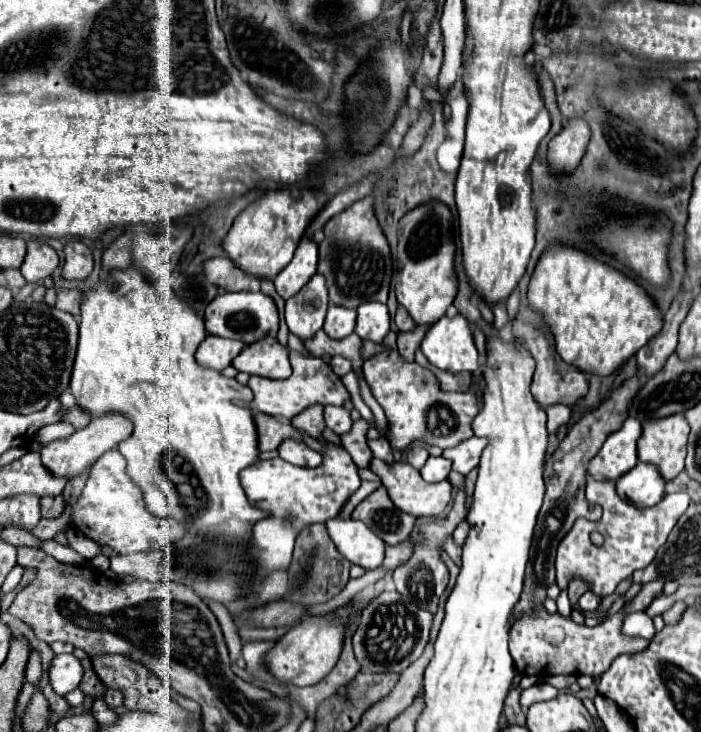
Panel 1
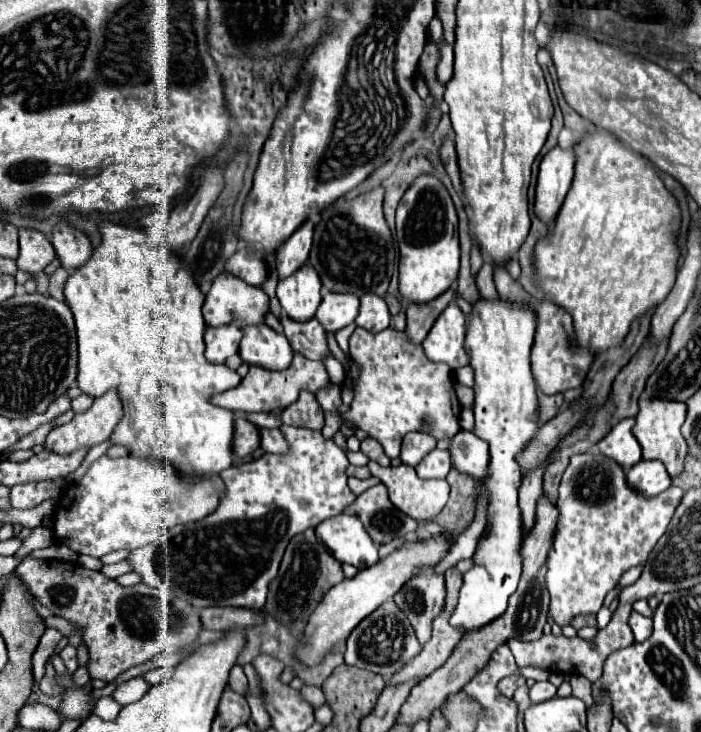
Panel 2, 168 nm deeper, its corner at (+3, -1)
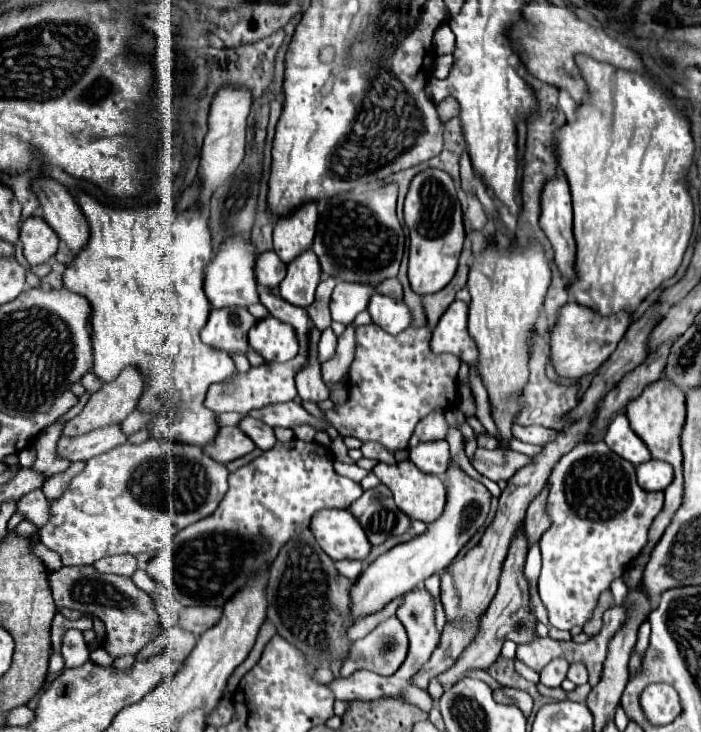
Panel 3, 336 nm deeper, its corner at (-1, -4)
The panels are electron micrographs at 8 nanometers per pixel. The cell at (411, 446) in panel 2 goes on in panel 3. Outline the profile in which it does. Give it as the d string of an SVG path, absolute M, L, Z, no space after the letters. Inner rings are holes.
M434 410L434 414L422 418L422 422L418 422L416 430L410 438L408 448L420 444L420 442L428 442L428 440L442 440L446 436L448 424L444 420L444 410Z

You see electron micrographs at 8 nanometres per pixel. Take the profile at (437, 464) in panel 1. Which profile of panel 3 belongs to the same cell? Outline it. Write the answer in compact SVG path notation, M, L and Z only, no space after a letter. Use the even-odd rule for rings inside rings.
M422 442L422 446L414 446L414 450L410 450L410 460L428 474L438 474L442 476L448 468L448 460L450 460L450 450L448 450L448 442Z

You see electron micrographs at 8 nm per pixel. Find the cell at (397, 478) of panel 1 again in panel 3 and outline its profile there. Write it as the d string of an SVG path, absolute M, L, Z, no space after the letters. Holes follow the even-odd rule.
M410 460L392 464L392 466L380 462L380 464L374 466L372 472L382 480L382 484L386 484L392 490L396 506L400 506L400 510L404 514L408 514L412 520L422 520L422 522L430 524L430 522L434 522L442 514L444 504L446 504L446 486L444 486L440 476L424 474Z

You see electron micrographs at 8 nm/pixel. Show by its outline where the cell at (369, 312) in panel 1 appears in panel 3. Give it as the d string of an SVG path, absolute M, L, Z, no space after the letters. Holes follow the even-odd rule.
M372 294L368 312L372 314L372 320L382 326L388 334L400 334L412 324L412 312L404 304L404 300L394 300L392 296L384 294Z

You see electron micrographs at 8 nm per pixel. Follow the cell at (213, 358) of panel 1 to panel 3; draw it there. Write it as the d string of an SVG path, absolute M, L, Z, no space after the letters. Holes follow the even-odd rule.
M230 306L230 310L210 310L206 326L200 330L202 342L232 352L246 352L248 350L248 330L256 324L256 318L242 310L242 306Z

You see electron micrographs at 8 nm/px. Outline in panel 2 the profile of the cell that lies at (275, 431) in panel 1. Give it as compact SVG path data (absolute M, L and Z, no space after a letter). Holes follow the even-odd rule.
M238 417L234 421L234 453L238 457L246 457L260 447L260 427L250 423L248 419Z

